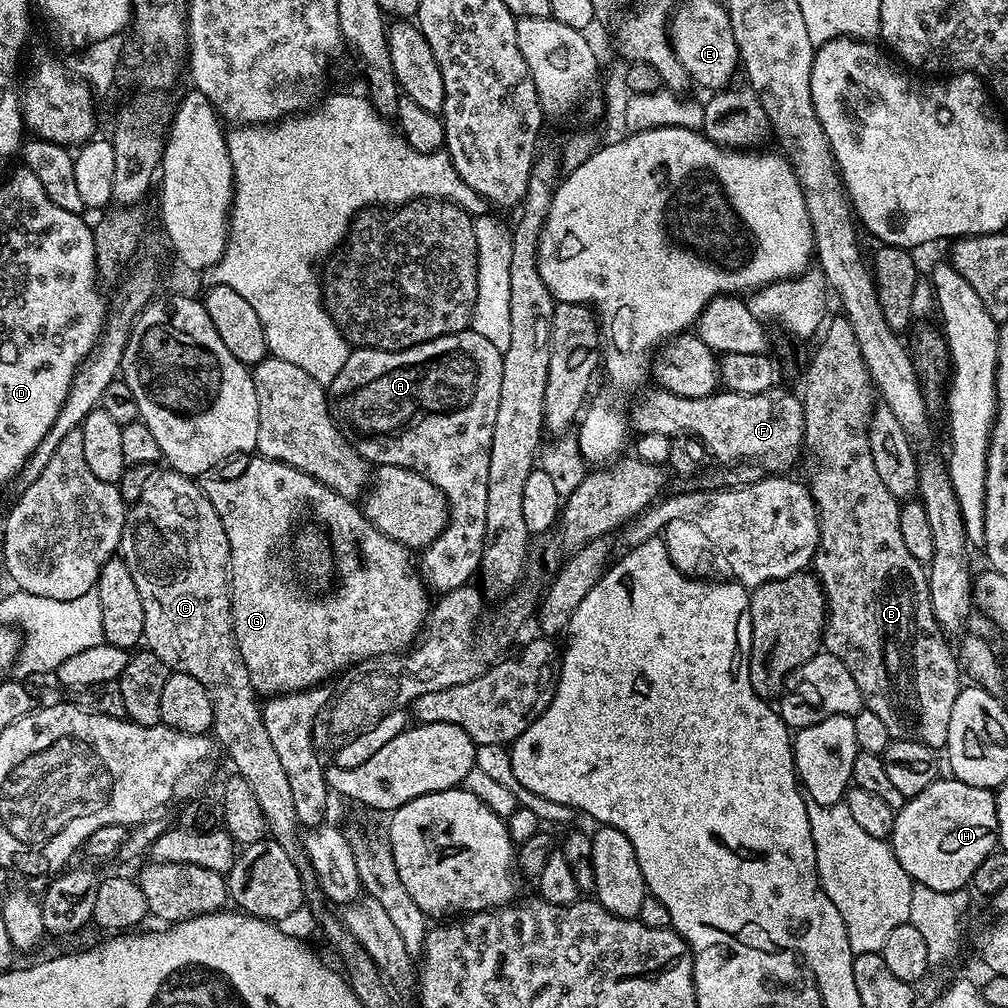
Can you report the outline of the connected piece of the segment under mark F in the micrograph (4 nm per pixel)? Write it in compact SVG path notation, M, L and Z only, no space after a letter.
M663 390L655 391L645 391L645 396L633 406L630 411L631 427L640 434L662 434L669 438L695 436L704 443L704 449L713 461L739 465L741 462L756 462L752 460L788 460L804 444L804 405L799 395L791 396L788 392L777 390L758 394L717 390L706 398L682 398Z

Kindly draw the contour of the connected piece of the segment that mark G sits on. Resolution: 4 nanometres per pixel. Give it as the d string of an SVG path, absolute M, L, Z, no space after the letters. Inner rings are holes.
M261 455L252 459L256 460L250 461L233 480L212 480L206 484L206 491L226 530L232 589L232 629L256 693L271 698L284 696L288 692L304 692L323 685L331 676L339 677L353 664L411 649L430 611L430 592L414 563L413 553L403 544L379 532L353 501L330 490L330 486L318 482L310 474L281 460L268 460ZM303 512L309 512L318 523L324 524L323 531L330 541L334 572L340 575L340 585L333 596L307 596L296 581L291 562L284 557L284 543L291 538L292 527L299 522Z

